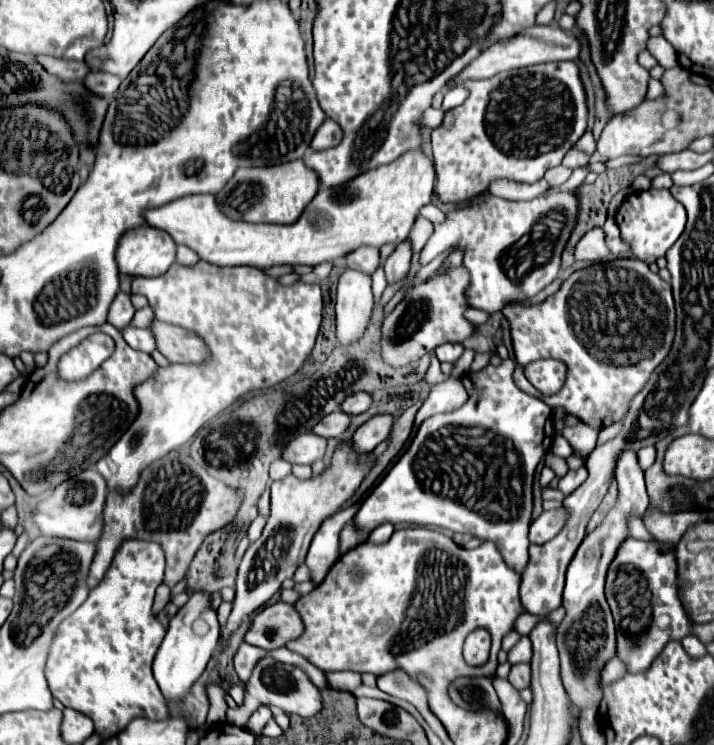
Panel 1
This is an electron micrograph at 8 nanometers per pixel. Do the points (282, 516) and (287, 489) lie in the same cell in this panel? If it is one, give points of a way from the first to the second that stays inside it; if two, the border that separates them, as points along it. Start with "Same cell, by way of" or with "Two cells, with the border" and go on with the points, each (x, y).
Same cell, by way of (281, 503)

